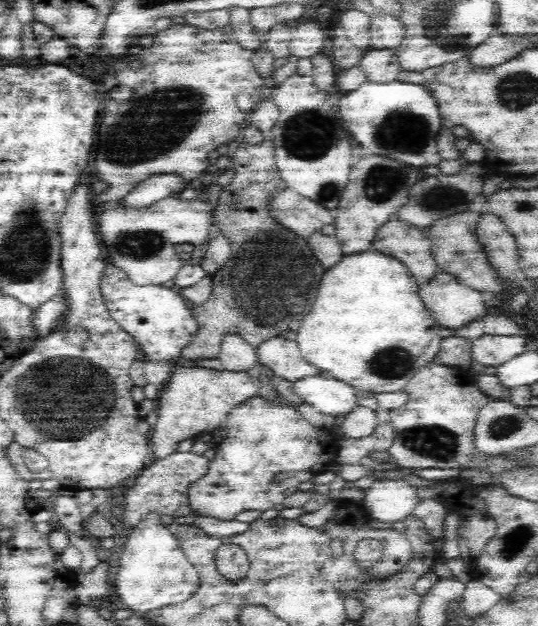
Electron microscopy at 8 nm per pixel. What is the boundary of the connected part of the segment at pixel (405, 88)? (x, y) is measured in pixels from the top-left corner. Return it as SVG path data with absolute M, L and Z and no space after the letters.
M367 81L359 89L339 95L337 107L343 127L353 135L359 147L423 171L435 171L443 161L439 155L439 131L443 127L443 119L439 101L427 85L407 81Z

